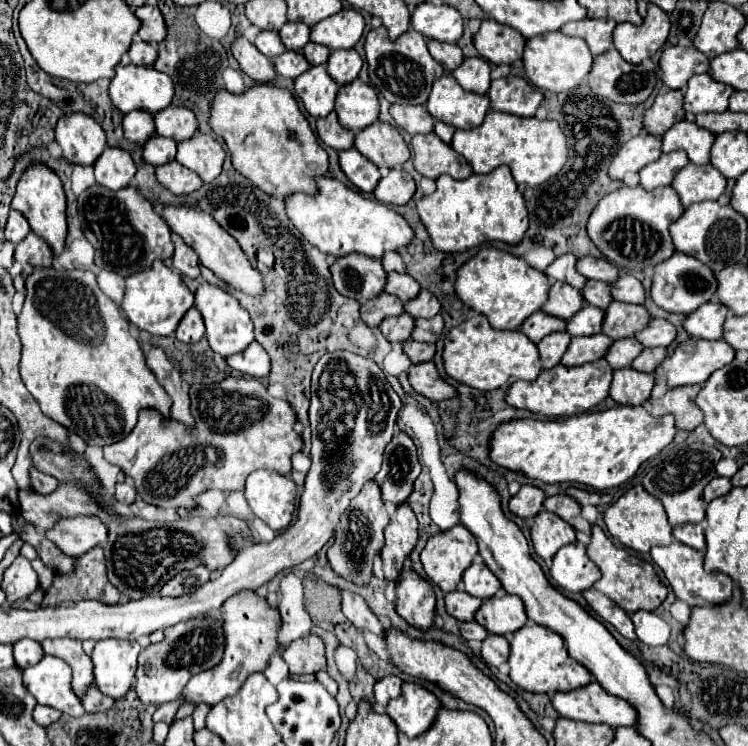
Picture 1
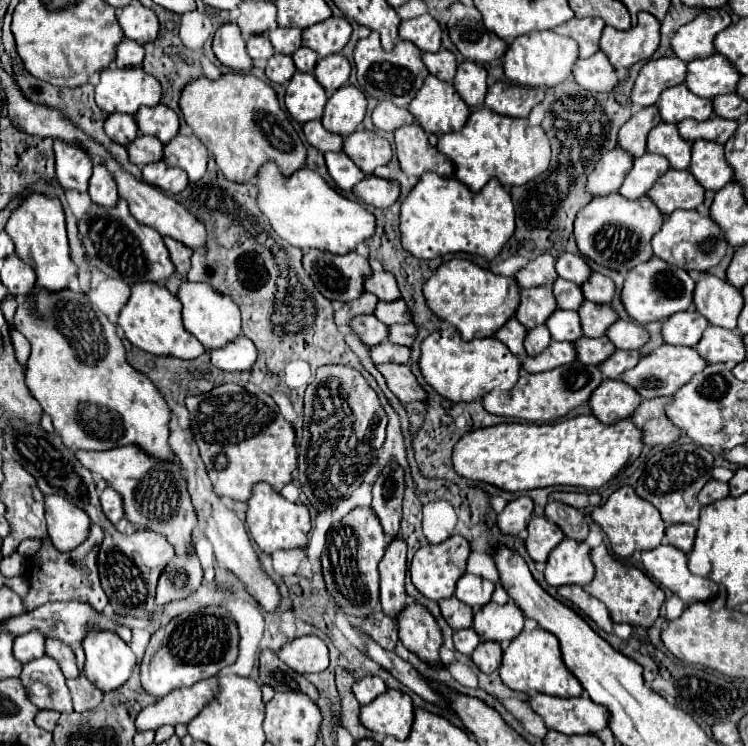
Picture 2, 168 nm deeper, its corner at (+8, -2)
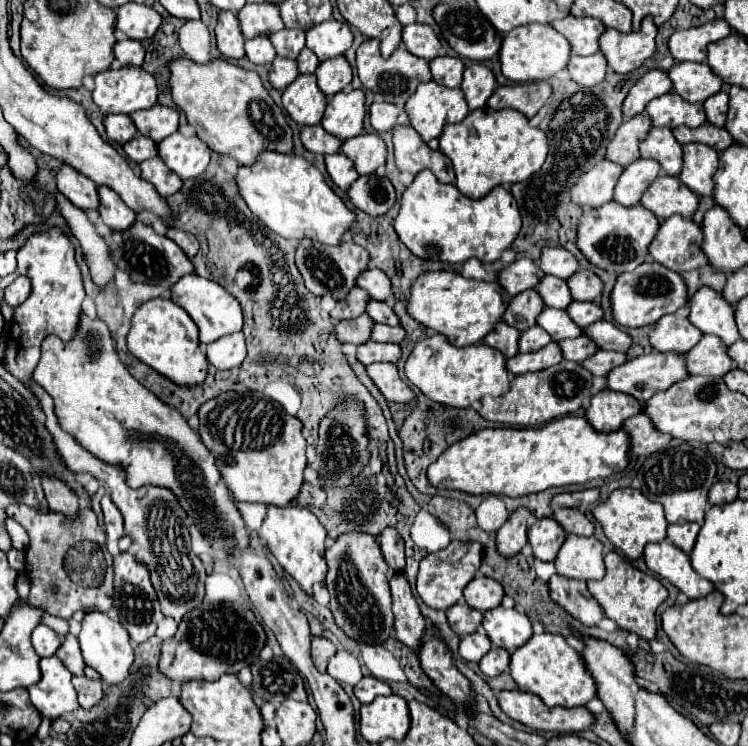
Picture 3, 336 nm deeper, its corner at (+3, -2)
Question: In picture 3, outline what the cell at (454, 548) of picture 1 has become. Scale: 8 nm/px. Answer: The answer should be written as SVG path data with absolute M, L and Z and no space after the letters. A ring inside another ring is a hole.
M451 541L449 547L443 551L427 555L421 565L419 565L419 575L417 575L417 593L425 605L437 611L445 611L451 605L459 603L463 597L465 585L475 577L477 569L481 563L481 545L479 543L463 543L463 541Z

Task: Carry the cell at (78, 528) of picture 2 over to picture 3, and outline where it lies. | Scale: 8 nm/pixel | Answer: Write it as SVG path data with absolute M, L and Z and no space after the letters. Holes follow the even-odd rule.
M41 475L41 485L43 485L45 499L47 499L51 511L61 511L67 517L73 517L77 513L77 509L79 509L77 495L71 487L65 487L65 483L61 483L61 479L45 479L45 475Z

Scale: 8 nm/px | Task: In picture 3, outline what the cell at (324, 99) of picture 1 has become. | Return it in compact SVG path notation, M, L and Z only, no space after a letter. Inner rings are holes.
M299 75L285 89L283 107L297 125L319 123L327 107L327 97L319 91L315 75Z

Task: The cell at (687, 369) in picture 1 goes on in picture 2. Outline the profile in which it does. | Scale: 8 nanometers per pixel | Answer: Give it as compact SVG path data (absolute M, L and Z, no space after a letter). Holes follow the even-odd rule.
M664 345L658 347L656 351L652 351L650 355L642 357L640 363L636 367L632 367L630 371L626 371L622 375L622 379L632 385L642 399L654 399L654 397L668 397L674 395L682 383L690 383L690 379L694 375L698 375L708 363L704 363L704 359L700 359L700 355L696 355L696 349L692 347L676 347L676 345Z

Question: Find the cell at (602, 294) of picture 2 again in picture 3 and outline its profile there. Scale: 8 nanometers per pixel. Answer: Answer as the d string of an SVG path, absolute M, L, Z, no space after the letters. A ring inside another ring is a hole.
M585 269L575 271L569 279L567 279L571 297L577 301L599 301L601 299L601 291L603 291L603 281Z

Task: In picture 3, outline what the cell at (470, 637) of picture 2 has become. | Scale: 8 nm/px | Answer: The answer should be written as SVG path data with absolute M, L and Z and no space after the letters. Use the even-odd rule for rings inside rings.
M483 629L475 631L475 633L469 633L461 639L461 645L459 645L459 655L465 659L465 661L473 661L473 663L479 663L481 657L491 649L491 643L489 643L489 637L485 635Z

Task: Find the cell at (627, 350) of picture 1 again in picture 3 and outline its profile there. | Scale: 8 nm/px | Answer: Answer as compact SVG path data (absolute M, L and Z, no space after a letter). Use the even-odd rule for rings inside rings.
M581 335L581 337L575 337L575 339L563 339L561 343L557 343L561 347L561 353L563 353L563 359L567 361L575 361L575 363L581 363L585 361L587 357L591 357L595 351L597 351L597 345Z

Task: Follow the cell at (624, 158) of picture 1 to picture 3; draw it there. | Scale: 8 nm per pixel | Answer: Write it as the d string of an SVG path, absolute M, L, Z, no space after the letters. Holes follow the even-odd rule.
M599 161L573 185L571 201L579 207L599 207L603 203L609 203L613 199L613 189L621 173L621 165Z

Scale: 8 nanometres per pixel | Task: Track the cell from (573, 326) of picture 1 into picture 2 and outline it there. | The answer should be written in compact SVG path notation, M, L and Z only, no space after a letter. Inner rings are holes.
M556 309L548 321L546 327L552 333L554 341L576 341L582 337L582 327L580 327L580 317L576 315L576 311L564 311L564 309Z

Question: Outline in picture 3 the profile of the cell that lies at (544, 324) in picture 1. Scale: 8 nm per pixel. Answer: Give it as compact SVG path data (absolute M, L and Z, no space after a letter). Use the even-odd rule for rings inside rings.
M501 321L489 335L485 335L485 339L481 339L481 343L501 351L505 357L513 357L519 353L519 331Z

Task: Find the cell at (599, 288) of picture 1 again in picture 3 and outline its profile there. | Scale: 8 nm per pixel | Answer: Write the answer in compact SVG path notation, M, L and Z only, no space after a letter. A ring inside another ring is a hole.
M545 275L541 279L541 283L537 283L537 293L541 295L541 301L545 303L545 307L557 307L557 309L567 309L571 295L569 295L569 287L563 279L557 279L553 275Z

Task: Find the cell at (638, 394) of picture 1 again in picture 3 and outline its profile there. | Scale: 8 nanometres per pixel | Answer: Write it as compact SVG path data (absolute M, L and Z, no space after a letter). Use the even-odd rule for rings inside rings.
M599 391L591 397L591 405L585 411L585 419L589 425L601 433L611 433L621 429L623 421L639 415L641 407L639 401L615 391Z

